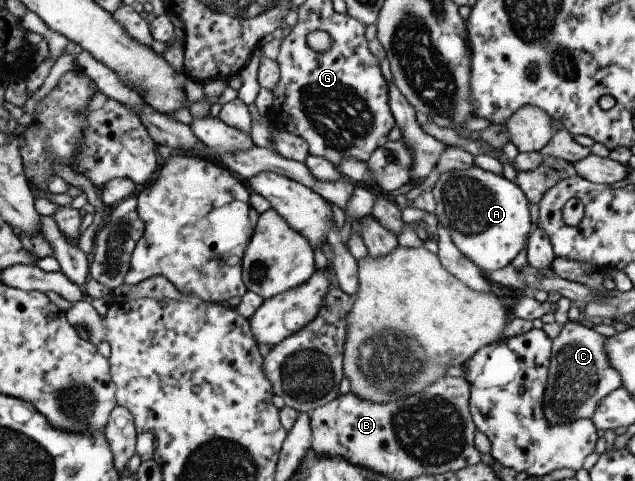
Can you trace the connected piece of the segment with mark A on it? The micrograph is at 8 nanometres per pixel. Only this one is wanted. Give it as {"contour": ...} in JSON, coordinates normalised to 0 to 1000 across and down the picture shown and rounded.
{"contour":[[[748,341],[720,356],[696,360],[685,380],[690,466],[706,476],[715,507],[759,563],[780,563],[803,549],[830,511],[838,474],[835,420],[825,397],[794,368]]]}

